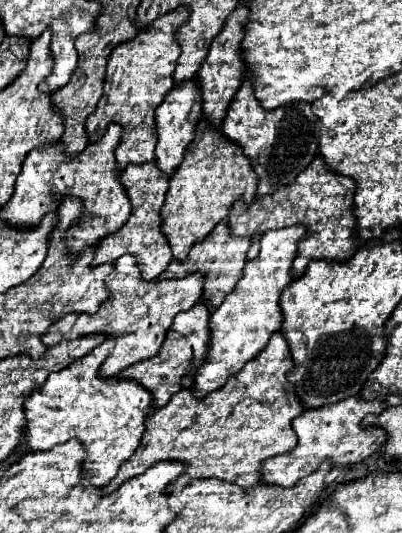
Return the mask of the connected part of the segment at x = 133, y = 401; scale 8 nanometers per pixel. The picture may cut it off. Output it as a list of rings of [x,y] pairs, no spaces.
[[[107,336],[87,356],[71,362],[65,370],[49,374],[45,384],[25,402],[25,448],[49,450],[71,438],[79,438],[87,458],[83,462],[85,482],[91,486],[107,486],[119,466],[133,456],[145,432],[145,420],[153,414],[153,394],[133,378],[103,378],[99,368],[115,346],[115,338]]]

